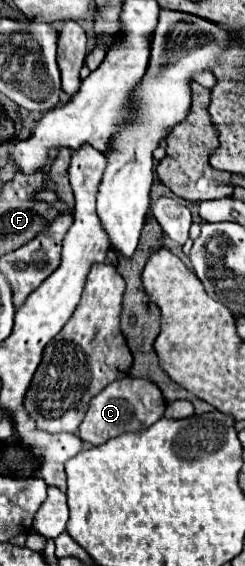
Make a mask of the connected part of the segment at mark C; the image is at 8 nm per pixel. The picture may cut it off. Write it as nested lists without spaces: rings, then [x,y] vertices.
[[[123,377],[109,383],[101,393],[97,393],[91,399],[85,419],[79,425],[79,437],[89,445],[103,445],[105,441],[117,435],[133,433],[139,431],[141,427],[153,425],[157,419],[163,417],[163,413],[165,413],[165,399],[155,383],[151,383],[149,379]]]

